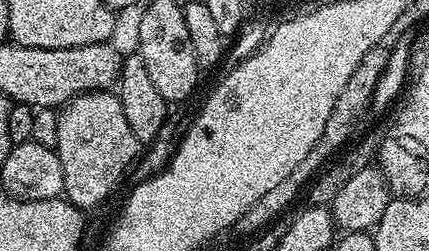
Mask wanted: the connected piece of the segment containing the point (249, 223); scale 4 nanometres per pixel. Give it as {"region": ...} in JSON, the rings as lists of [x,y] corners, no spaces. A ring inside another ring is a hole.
{"region":[[[384,42],[375,45],[366,52],[364,58],[361,59],[360,66],[353,71],[351,78],[348,78],[347,85],[340,92],[340,96],[336,100],[336,106],[333,107],[332,114],[329,115],[325,130],[317,144],[286,178],[283,178],[273,189],[268,190],[263,197],[258,198],[253,206],[239,218],[236,225],[237,231],[254,232],[272,221],[295,198],[302,186],[304,188],[309,183],[309,180],[315,175],[314,170],[319,166],[322,159],[350,138],[355,139],[359,135],[358,130],[363,126],[367,116],[371,115],[374,88],[376,88],[376,82],[380,78],[382,70],[384,70],[386,62],[388,62],[389,52],[389,45]]]}

